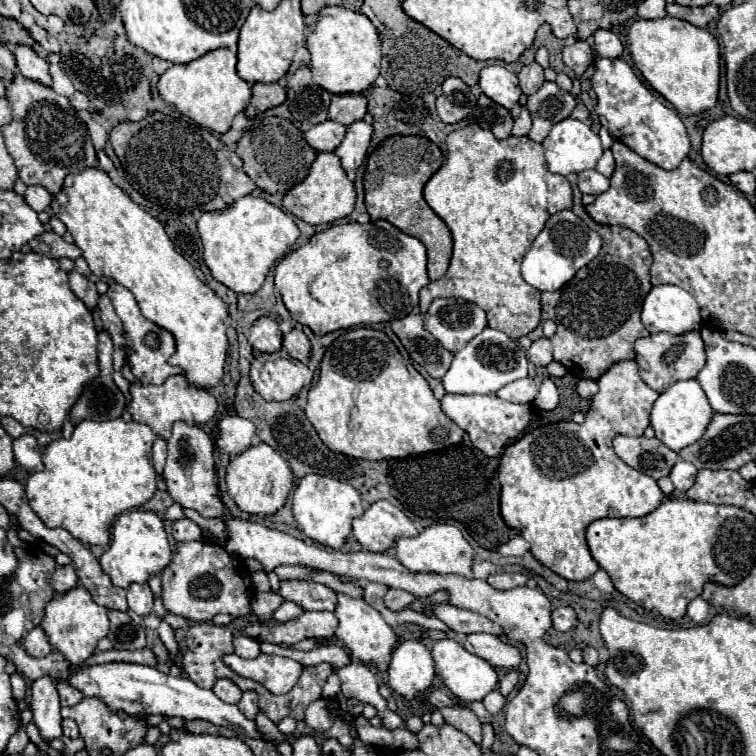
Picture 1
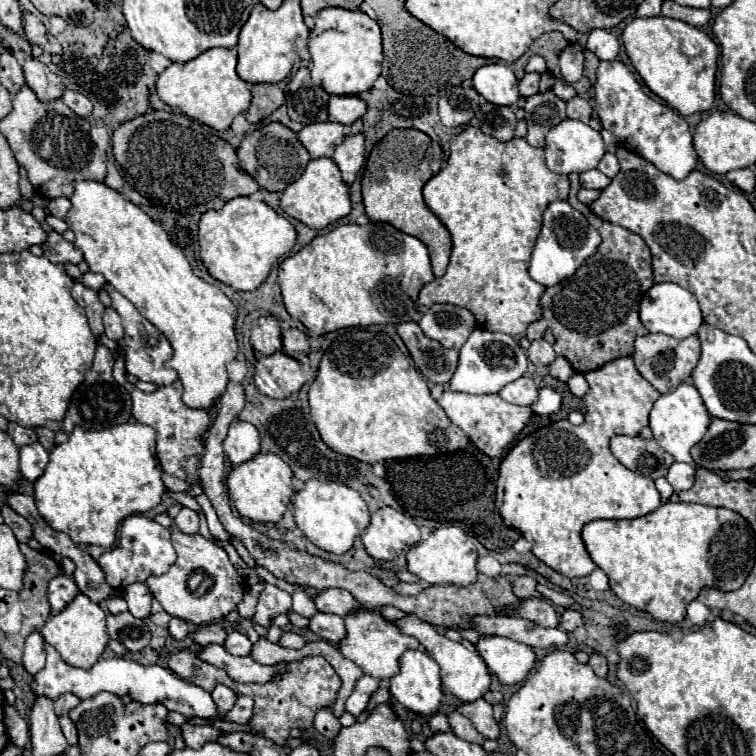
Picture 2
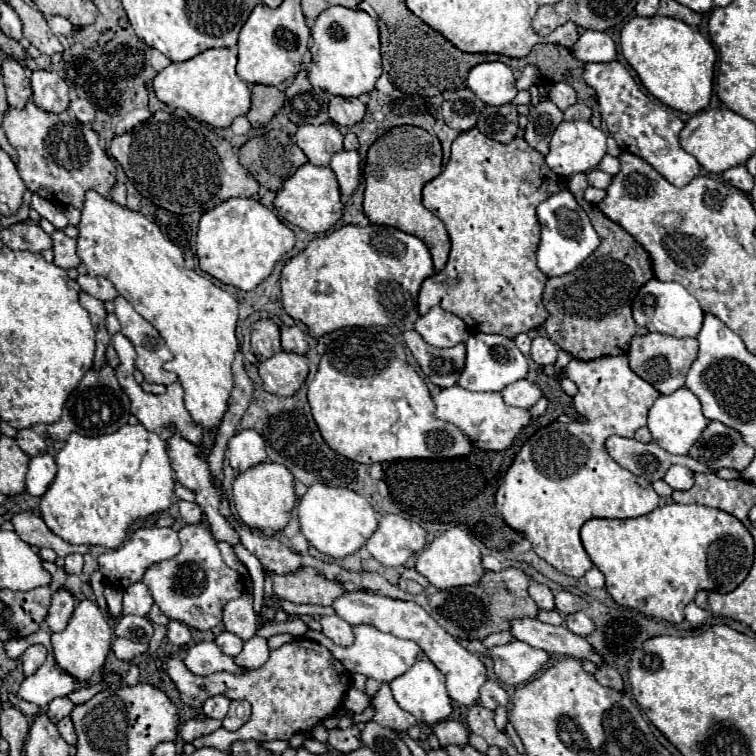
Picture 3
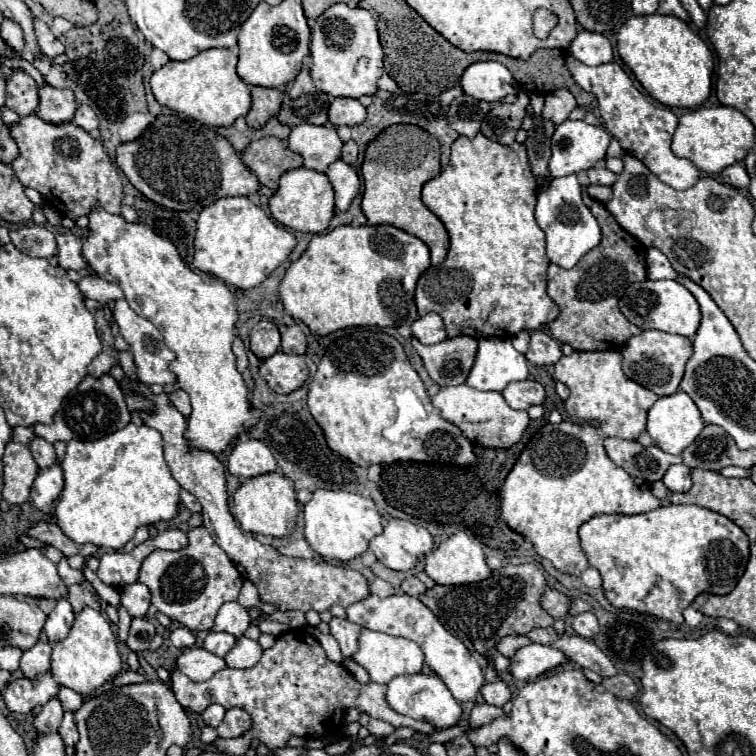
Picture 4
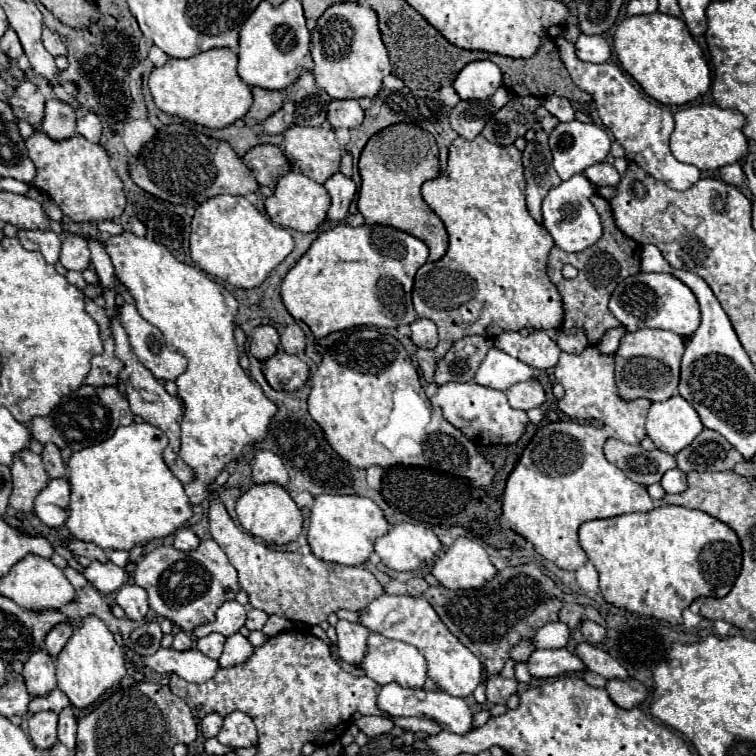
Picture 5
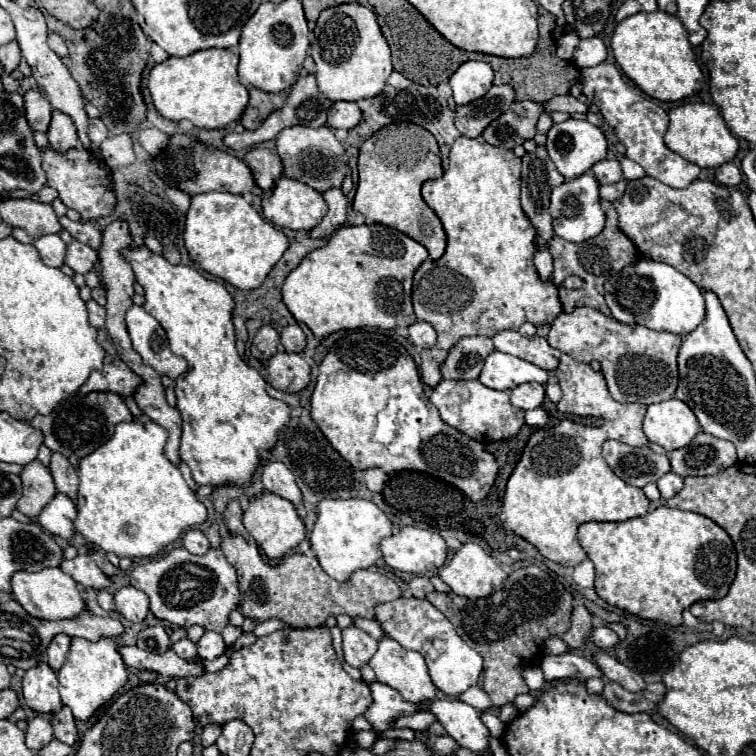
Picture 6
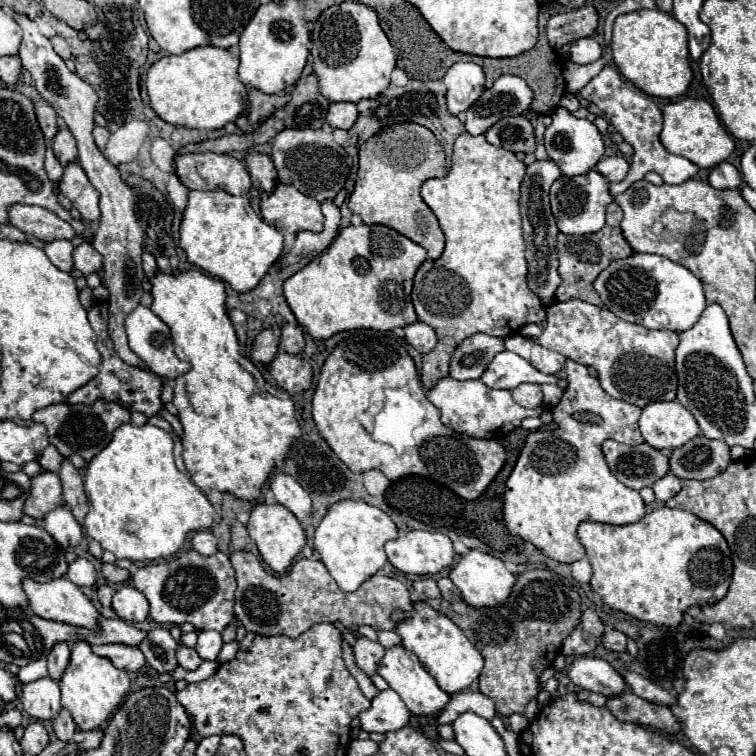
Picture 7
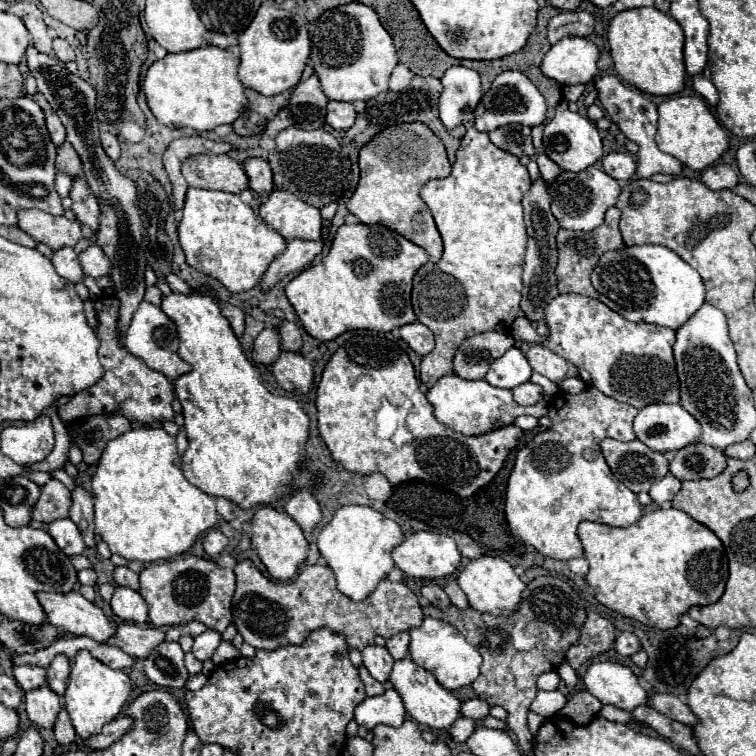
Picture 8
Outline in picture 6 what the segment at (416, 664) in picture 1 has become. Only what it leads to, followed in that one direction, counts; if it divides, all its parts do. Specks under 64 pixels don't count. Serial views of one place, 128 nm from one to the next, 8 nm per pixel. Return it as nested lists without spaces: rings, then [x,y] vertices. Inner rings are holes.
[[[372,682],[370,684],[372,690],[372,706],[364,712],[364,718],[374,726],[374,732],[384,732],[390,728],[390,724],[398,718],[398,716],[408,716],[414,714],[422,708],[422,704],[414,704],[414,702],[406,702],[398,690],[380,684],[380,682]],[[442,698],[442,700],[430,700],[428,712],[432,712],[438,722],[444,726],[444,730],[462,746],[478,754],[488,754],[488,740],[490,732],[482,724],[478,710],[470,704],[458,700],[458,698]]]

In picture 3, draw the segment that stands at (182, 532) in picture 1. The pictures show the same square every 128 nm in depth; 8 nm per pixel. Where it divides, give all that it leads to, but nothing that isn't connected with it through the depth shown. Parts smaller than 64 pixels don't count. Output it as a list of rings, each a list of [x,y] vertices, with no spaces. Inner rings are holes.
[[[180,502],[180,520],[184,524],[198,524],[202,518],[202,510],[198,504],[192,502]]]

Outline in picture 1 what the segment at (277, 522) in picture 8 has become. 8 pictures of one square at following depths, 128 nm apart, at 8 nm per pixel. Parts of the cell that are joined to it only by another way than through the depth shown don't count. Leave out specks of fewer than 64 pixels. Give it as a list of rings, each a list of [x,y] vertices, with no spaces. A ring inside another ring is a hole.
[[[260,442],[246,448],[242,454],[232,456],[226,468],[226,486],[240,510],[248,514],[274,514],[282,508],[290,490],[294,488],[294,476],[288,462],[274,448]]]

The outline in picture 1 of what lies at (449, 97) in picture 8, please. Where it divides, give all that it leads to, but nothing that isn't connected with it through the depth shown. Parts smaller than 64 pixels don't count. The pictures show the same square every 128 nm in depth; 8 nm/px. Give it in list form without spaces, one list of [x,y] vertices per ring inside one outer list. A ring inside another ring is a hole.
[[[486,66],[480,72],[480,88],[488,98],[508,110],[518,104],[522,94],[518,86],[518,76],[504,66]]]

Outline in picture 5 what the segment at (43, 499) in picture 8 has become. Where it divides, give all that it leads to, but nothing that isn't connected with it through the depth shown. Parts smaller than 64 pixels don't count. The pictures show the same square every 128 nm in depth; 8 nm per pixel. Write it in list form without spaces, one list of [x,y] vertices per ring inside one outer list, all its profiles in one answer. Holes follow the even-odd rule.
[[[24,448],[14,454],[10,472],[12,472],[10,506],[20,512],[32,512],[36,494],[44,488],[44,482],[48,482],[42,458],[32,450]]]

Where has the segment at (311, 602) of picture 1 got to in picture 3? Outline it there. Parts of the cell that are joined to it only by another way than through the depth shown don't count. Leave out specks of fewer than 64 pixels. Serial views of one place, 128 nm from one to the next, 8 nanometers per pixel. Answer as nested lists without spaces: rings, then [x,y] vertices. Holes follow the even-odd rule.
[[[344,592],[342,596],[338,596],[332,602],[332,608],[336,610],[336,614],[342,620],[346,620],[352,626],[372,624],[382,632],[390,632],[398,638],[414,640],[426,652],[430,662],[446,676],[448,696],[464,706],[476,704],[478,690],[486,682],[486,666],[482,664],[482,660],[476,654],[468,652],[464,646],[460,646],[456,642],[456,638],[452,638],[444,628],[440,628],[438,622],[416,602],[392,600],[392,598],[372,594],[372,592]]]

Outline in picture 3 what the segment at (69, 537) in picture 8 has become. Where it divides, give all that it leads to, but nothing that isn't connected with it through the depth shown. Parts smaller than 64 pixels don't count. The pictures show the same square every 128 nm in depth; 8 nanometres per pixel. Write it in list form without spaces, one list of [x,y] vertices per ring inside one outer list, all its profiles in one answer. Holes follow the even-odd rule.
[[[48,452],[30,456],[28,474],[26,474],[26,490],[32,496],[44,494],[44,490],[48,488],[48,482],[52,482],[52,478],[54,478],[54,474],[56,474],[56,462]]]

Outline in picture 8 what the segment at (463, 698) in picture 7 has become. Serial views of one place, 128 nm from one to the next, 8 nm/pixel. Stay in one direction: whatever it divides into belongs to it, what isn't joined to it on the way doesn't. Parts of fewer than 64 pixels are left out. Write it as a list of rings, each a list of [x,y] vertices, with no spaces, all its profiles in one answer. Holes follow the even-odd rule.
[[[470,698],[470,700],[464,700],[462,706],[460,706],[460,714],[464,718],[472,718],[472,720],[482,720],[490,714],[490,704],[482,698]]]

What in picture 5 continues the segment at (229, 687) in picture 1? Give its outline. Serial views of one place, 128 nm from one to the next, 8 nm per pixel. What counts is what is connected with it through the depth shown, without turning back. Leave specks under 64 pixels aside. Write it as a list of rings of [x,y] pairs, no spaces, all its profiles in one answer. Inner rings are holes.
[[[212,712],[212,714],[208,714],[206,718],[202,718],[202,734],[204,734],[204,738],[212,738],[212,736],[216,736],[218,732],[220,732],[220,726],[222,726],[222,716],[220,714],[216,714],[216,712]]]

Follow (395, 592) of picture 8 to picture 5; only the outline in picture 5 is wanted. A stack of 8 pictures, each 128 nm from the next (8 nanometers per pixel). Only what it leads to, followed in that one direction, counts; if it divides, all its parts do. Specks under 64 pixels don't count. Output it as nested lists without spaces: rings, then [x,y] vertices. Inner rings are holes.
[[[218,498],[210,500],[208,508],[210,534],[218,542],[218,546],[228,556],[230,564],[238,572],[238,582],[242,590],[250,594],[250,606],[264,610],[266,614],[276,614],[288,620],[300,620],[304,624],[320,624],[328,614],[346,608],[360,612],[374,598],[382,596],[384,590],[380,582],[362,566],[340,566],[332,562],[324,562],[314,554],[300,552],[280,552],[264,546],[262,540],[244,532],[234,520],[228,516],[226,508]]]

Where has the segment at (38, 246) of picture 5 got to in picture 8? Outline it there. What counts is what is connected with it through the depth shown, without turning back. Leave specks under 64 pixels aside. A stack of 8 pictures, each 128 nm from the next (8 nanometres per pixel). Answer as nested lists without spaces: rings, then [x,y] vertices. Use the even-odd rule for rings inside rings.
[[[60,248],[54,252],[52,256],[52,264],[56,268],[56,272],[62,276],[62,278],[68,278],[70,282],[82,282],[84,278],[84,272],[80,270],[80,260],[78,260],[78,254],[72,250],[72,248]]]

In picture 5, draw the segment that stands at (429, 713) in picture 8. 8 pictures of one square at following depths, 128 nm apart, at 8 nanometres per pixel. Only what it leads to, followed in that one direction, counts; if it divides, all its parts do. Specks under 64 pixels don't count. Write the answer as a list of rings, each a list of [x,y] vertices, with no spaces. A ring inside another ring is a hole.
[[[372,632],[368,636],[366,656],[360,666],[364,668],[366,676],[372,678],[374,682],[378,682],[380,686],[384,686],[388,682],[398,682],[404,688],[422,688],[424,680],[426,680],[426,658],[420,654],[420,650],[416,646],[400,642],[400,640],[384,638],[382,634],[376,634],[376,632]]]

